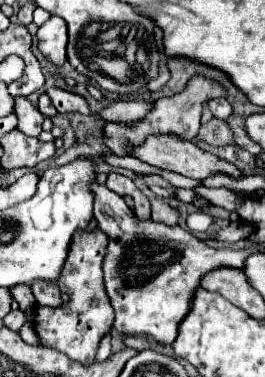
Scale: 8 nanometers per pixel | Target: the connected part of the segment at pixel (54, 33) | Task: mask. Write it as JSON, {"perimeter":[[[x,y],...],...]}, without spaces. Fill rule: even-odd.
{"perimeter":[[[50,17],[38,29],[38,49],[56,67],[64,65],[66,61],[66,43],[68,43],[68,31],[66,23],[60,17]]]}

